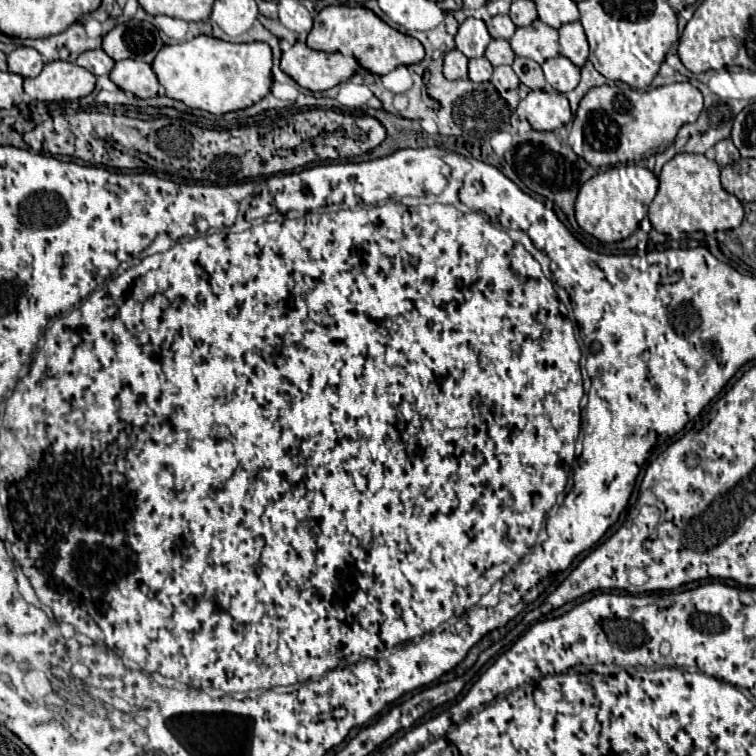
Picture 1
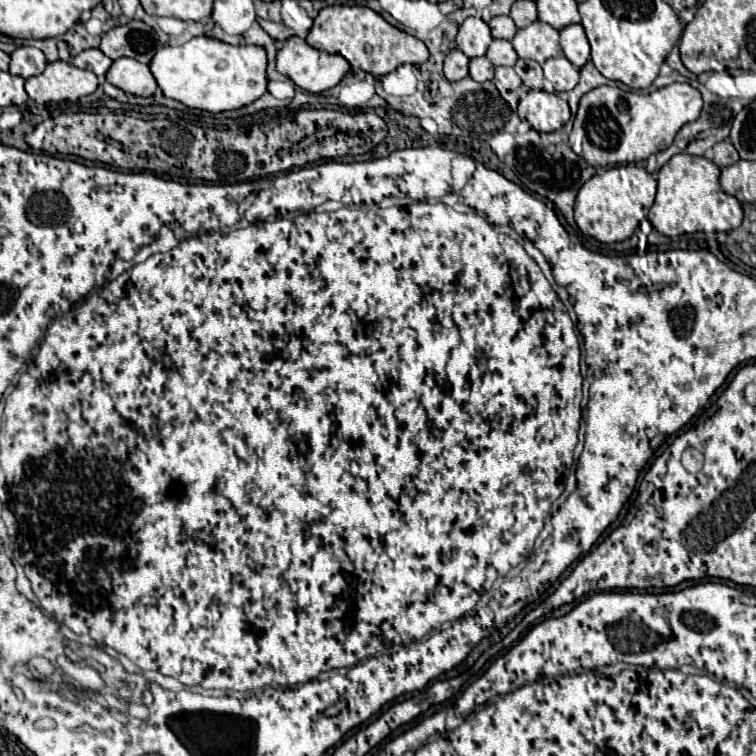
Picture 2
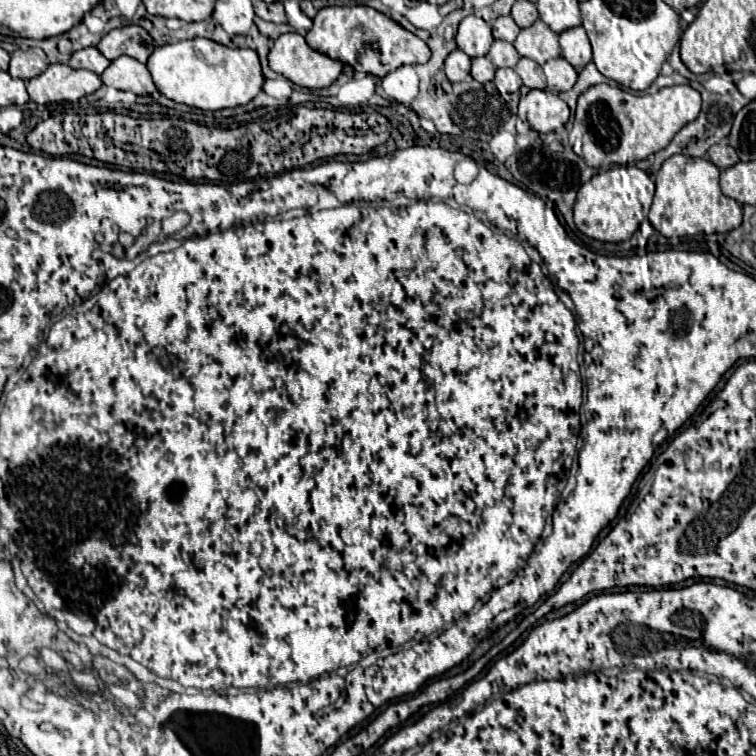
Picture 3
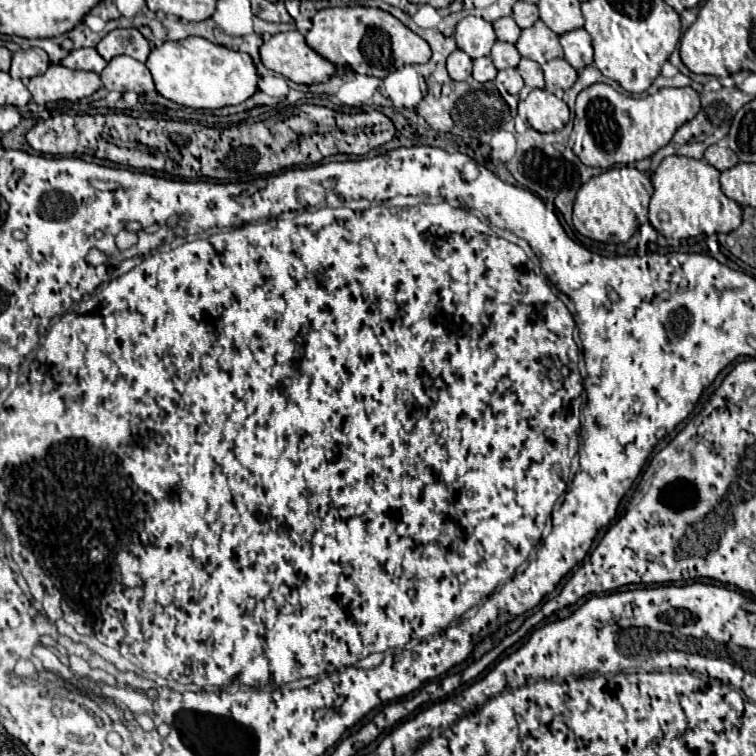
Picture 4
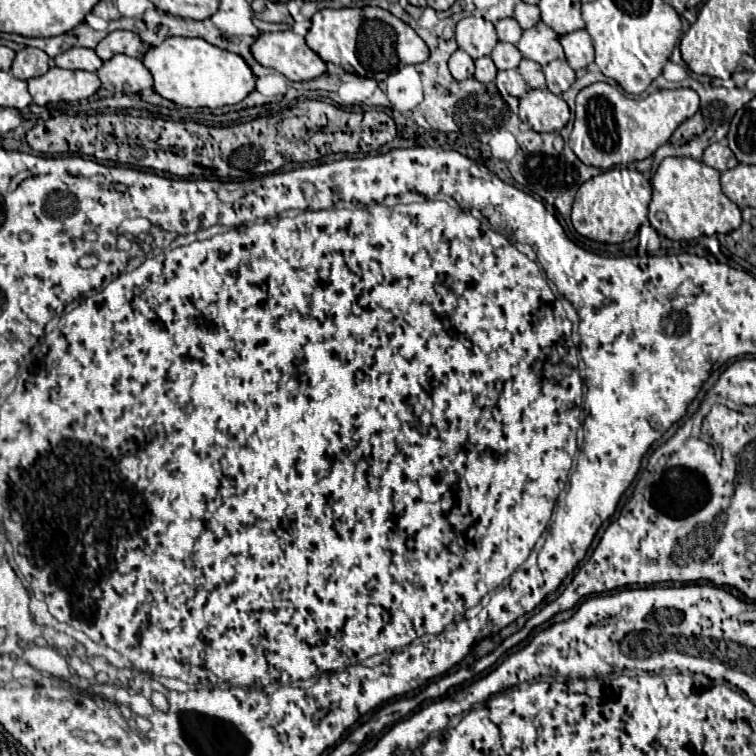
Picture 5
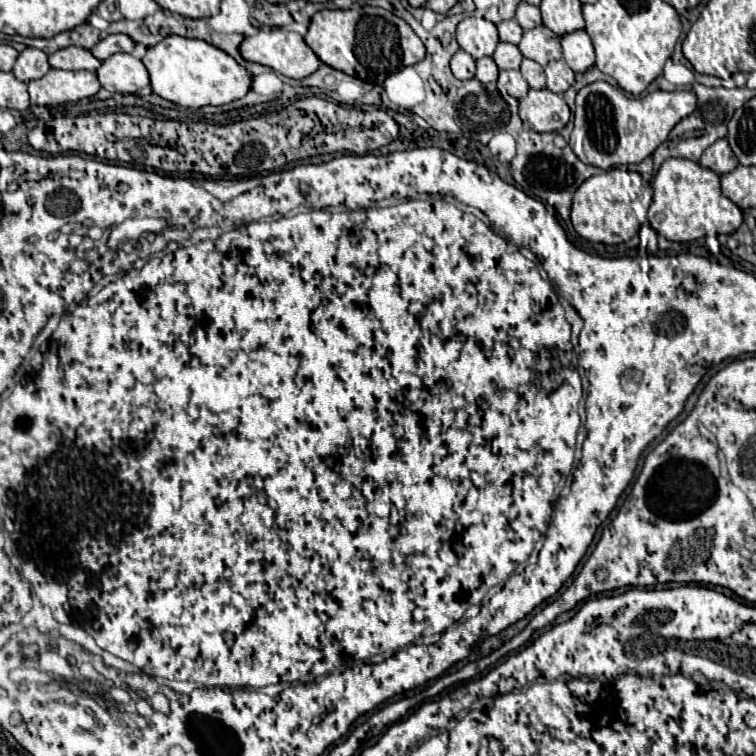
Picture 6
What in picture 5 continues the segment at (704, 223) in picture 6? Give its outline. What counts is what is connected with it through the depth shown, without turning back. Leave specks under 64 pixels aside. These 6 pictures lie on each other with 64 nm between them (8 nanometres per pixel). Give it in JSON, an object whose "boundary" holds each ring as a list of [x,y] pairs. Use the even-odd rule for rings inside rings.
{"boundary":[[[662,160],[652,176],[652,189],[648,220],[658,234],[670,240],[689,241],[702,235],[728,234],[742,222],[740,208],[720,190],[720,172],[698,160]]]}

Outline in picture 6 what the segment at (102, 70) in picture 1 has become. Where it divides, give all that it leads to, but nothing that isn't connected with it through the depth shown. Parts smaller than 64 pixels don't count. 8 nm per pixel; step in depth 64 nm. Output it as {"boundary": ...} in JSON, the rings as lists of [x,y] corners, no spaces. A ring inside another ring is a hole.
{"boundary":[[[66,46],[62,50],[56,50],[54,54],[48,54],[48,62],[52,68],[62,68],[62,70],[90,70],[96,72],[100,62],[80,46]]]}

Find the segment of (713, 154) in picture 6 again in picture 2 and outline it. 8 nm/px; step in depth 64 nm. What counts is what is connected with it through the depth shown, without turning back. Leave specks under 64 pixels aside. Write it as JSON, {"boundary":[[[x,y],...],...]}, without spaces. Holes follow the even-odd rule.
{"boundary":[[[728,140],[718,142],[718,144],[712,148],[712,152],[714,152],[714,164],[716,164],[716,166],[720,166],[720,168],[732,166],[734,162],[738,162],[738,160],[740,160],[740,158],[738,158],[736,148],[734,148],[734,146],[732,146],[732,142],[728,142]]]}

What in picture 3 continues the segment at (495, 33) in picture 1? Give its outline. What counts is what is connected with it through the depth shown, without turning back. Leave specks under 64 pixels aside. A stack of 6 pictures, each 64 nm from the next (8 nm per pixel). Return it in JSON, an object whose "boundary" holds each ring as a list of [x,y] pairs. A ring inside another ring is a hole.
{"boundary":[[[500,16],[492,22],[492,32],[494,32],[494,38],[498,40],[506,40],[506,42],[514,42],[520,28],[516,26],[516,22],[510,18],[510,16]]]}

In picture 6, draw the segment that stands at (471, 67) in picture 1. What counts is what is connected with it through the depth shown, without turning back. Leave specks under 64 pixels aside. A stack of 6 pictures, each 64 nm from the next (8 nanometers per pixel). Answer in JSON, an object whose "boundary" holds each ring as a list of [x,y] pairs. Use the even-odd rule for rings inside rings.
{"boundary":[[[480,58],[480,60],[476,60],[476,66],[478,66],[476,78],[480,82],[488,84],[488,82],[494,82],[498,78],[498,66],[492,58]]]}

